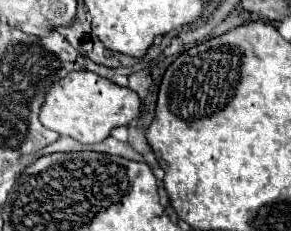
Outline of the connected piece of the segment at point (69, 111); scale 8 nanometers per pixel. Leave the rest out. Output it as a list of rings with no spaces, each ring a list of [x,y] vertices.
[[[69,72],[63,80],[55,82],[45,96],[41,108],[41,122],[45,128],[55,130],[61,136],[71,136],[81,144],[103,142],[113,128],[127,126],[141,114],[139,96],[107,78],[97,76],[95,72]]]

